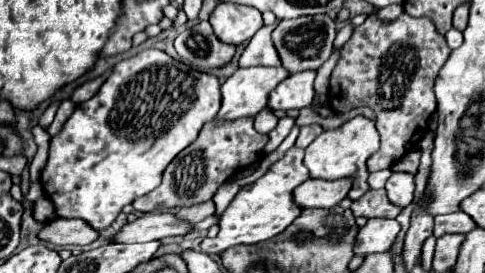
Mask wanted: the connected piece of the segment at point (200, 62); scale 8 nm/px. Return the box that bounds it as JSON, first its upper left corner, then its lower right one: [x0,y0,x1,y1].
[175,20,235,72]

